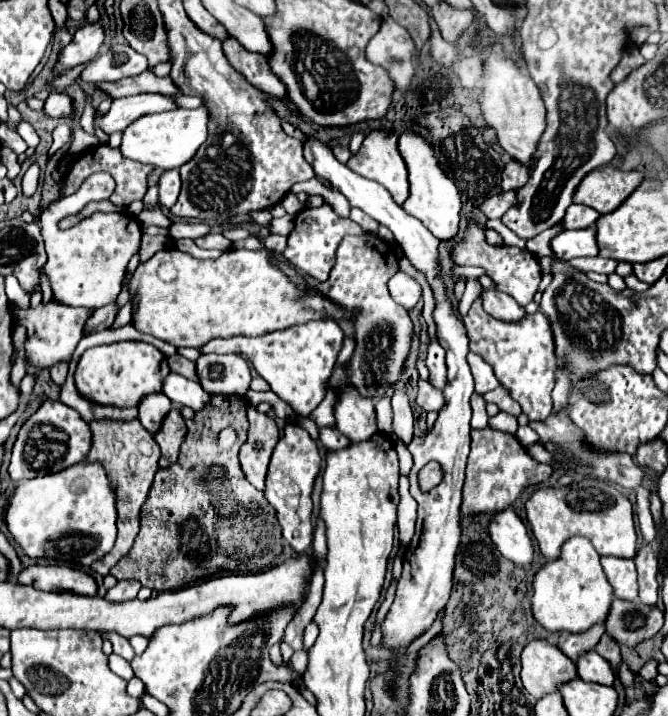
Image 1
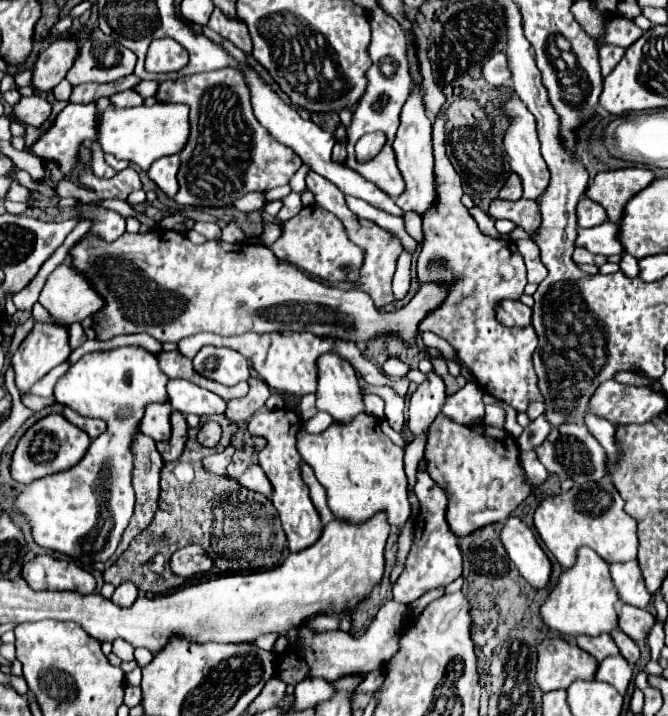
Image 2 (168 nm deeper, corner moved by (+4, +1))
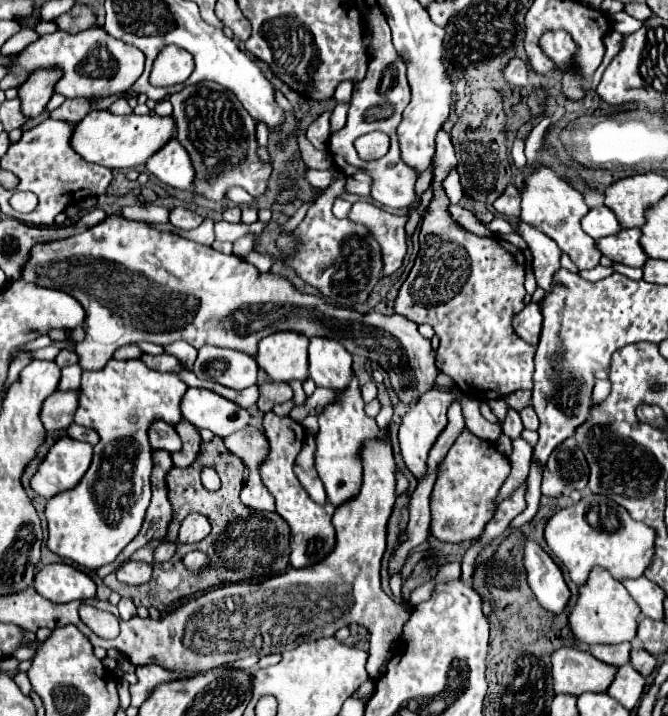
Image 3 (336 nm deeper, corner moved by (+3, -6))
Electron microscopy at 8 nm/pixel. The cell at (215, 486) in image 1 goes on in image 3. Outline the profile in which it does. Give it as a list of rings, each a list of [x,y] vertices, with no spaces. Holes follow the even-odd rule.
[[[212,439],[212,441],[204,441],[200,445],[200,453],[194,459],[194,463],[186,469],[178,469],[172,467],[170,473],[166,475],[166,483],[168,483],[168,499],[172,503],[172,523],[168,525],[168,535],[166,541],[176,541],[178,529],[182,519],[188,513],[202,513],[208,517],[212,531],[206,539],[194,543],[194,545],[178,545],[178,553],[166,561],[166,563],[154,563],[154,549],[158,547],[158,541],[150,541],[146,543],[142,549],[138,549],[130,559],[132,561],[146,561],[154,567],[154,577],[146,583],[146,585],[136,585],[136,587],[128,587],[124,583],[120,583],[116,579],[116,573],[110,573],[104,583],[120,593],[122,597],[132,597],[132,601],[136,605],[144,605],[144,607],[158,607],[160,611],[164,611],[168,605],[172,605],[174,601],[188,597],[196,591],[206,591],[212,589],[220,583],[240,583],[240,581],[264,581],[272,575],[278,575],[282,571],[286,571],[288,567],[288,535],[290,535],[290,527],[288,523],[284,523],[284,519],[280,519],[280,515],[276,513],[266,513],[266,511],[252,511],[250,507],[242,505],[238,491],[242,489],[242,471],[244,471],[244,463],[226,449],[222,439]],[[204,465],[214,465],[218,469],[218,465],[224,465],[222,471],[222,487],[218,491],[206,491],[204,485],[200,483],[200,471],[204,469]],[[188,551],[202,551],[210,557],[210,565],[200,571],[188,571],[186,565],[182,563],[184,555]],[[164,573],[164,581],[160,579],[160,575]]]

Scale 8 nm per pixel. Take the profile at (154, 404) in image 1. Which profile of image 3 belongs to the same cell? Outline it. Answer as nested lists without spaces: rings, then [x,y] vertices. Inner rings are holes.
[[[164,421],[152,423],[152,427],[148,429],[148,439],[150,439],[150,445],[154,449],[166,449],[170,453],[178,451],[182,447],[180,437],[174,431],[174,427],[170,423],[164,423]]]

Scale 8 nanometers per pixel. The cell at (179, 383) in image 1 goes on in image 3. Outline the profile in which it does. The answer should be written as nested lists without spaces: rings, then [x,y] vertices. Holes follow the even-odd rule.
[[[188,389],[182,397],[180,409],[182,417],[194,427],[210,429],[218,437],[228,437],[248,425],[246,409],[208,389]]]

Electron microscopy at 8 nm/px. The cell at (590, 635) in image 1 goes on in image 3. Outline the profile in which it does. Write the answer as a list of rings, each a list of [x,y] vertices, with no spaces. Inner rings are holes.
[[[618,643],[618,645],[592,645],[590,653],[608,665],[620,667],[624,663],[628,663],[630,659],[630,643]]]

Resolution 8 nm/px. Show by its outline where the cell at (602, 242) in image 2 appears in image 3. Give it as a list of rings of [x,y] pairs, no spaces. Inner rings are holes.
[[[622,229],[616,235],[598,239],[596,247],[604,257],[608,257],[614,263],[642,267],[648,257],[642,251],[638,239],[640,239],[640,229]]]

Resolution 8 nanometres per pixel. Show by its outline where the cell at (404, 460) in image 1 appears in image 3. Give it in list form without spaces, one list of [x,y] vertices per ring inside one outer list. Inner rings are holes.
[[[380,393],[380,399],[382,399],[382,411],[378,413],[378,417],[376,417],[376,423],[378,423],[378,427],[380,429],[388,429],[390,427],[390,421],[392,421],[392,415],[394,415],[394,409],[392,409],[392,403],[386,399],[384,401],[384,393]]]

